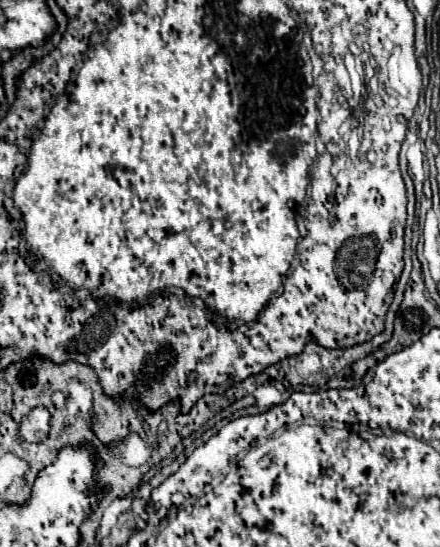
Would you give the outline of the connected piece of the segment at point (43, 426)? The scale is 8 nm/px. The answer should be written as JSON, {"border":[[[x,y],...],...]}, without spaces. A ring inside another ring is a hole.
{"border":[[[35,407],[27,417],[19,423],[19,435],[21,439],[33,439],[33,443],[39,443],[49,433],[49,411],[45,407]]]}

